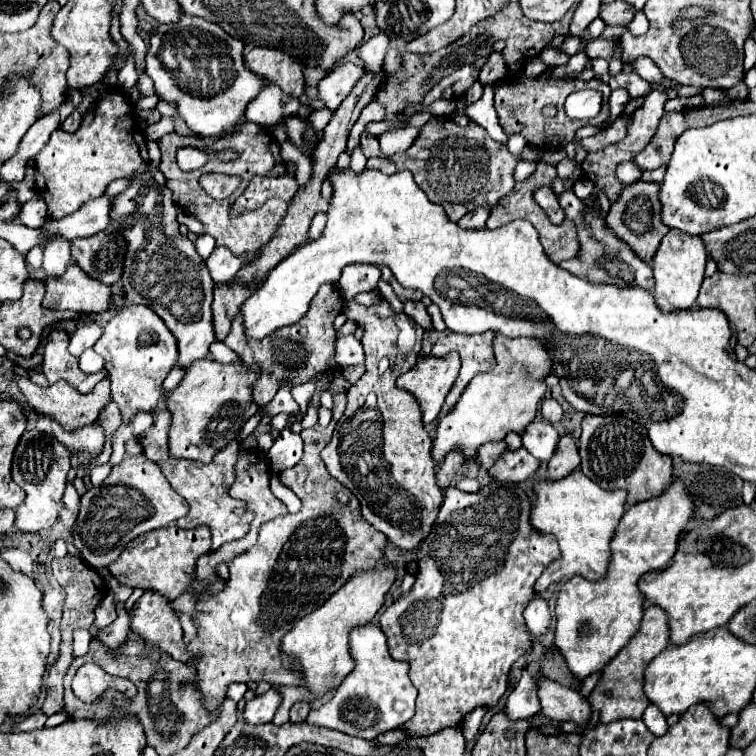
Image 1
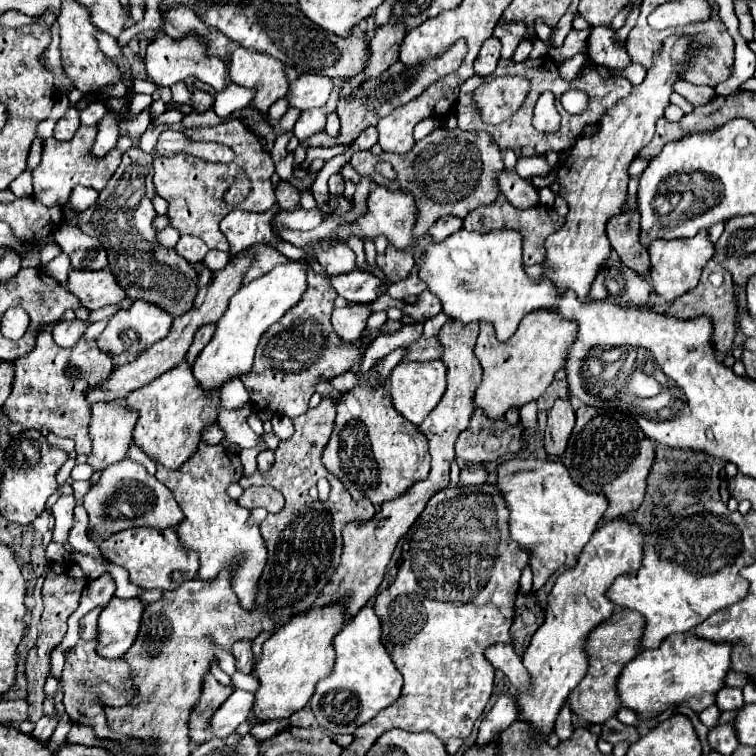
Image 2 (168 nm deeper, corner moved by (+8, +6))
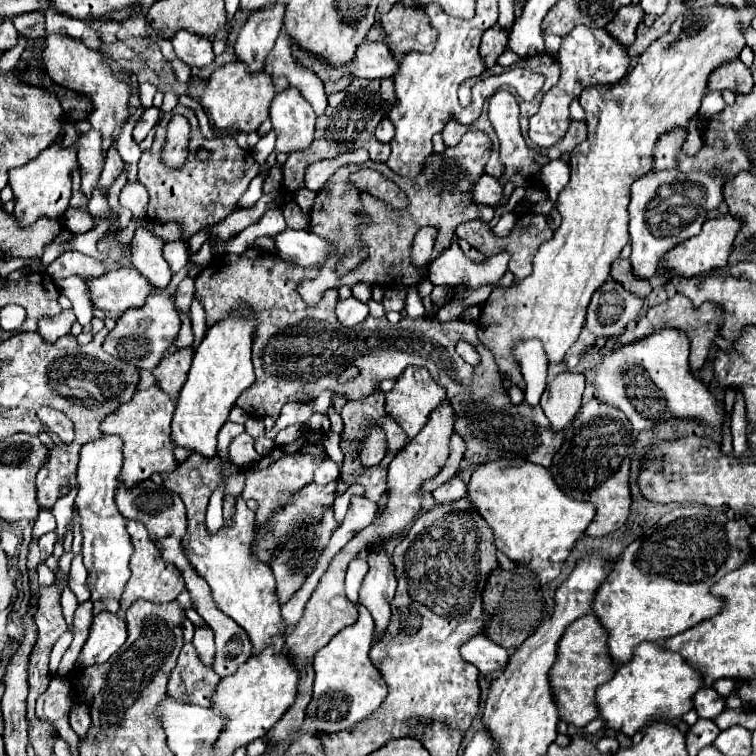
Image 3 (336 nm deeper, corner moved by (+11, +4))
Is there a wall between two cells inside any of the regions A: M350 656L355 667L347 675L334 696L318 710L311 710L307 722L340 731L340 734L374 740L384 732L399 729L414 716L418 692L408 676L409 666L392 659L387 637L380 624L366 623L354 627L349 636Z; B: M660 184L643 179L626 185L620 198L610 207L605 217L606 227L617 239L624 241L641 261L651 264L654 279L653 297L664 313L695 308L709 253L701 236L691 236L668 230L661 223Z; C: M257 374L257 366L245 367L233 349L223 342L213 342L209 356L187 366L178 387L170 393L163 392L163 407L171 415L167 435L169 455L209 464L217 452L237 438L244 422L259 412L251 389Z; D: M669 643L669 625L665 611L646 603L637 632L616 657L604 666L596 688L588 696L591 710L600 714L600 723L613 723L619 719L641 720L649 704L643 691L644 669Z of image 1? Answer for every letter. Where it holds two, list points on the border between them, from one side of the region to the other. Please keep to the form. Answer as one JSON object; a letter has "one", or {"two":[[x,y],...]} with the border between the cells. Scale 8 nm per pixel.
{"A":"one","B":{"two":[[668,230],[661,238],[651,258],[651,263]]},"C":{"two":[[208,357],[223,363],[238,360]]},"D":"one"}

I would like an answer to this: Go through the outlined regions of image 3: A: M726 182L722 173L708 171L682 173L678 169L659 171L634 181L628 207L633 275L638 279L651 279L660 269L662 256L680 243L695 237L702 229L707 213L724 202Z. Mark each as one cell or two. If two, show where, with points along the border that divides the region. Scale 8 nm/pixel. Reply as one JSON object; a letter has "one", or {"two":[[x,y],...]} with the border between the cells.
{"A":"one"}

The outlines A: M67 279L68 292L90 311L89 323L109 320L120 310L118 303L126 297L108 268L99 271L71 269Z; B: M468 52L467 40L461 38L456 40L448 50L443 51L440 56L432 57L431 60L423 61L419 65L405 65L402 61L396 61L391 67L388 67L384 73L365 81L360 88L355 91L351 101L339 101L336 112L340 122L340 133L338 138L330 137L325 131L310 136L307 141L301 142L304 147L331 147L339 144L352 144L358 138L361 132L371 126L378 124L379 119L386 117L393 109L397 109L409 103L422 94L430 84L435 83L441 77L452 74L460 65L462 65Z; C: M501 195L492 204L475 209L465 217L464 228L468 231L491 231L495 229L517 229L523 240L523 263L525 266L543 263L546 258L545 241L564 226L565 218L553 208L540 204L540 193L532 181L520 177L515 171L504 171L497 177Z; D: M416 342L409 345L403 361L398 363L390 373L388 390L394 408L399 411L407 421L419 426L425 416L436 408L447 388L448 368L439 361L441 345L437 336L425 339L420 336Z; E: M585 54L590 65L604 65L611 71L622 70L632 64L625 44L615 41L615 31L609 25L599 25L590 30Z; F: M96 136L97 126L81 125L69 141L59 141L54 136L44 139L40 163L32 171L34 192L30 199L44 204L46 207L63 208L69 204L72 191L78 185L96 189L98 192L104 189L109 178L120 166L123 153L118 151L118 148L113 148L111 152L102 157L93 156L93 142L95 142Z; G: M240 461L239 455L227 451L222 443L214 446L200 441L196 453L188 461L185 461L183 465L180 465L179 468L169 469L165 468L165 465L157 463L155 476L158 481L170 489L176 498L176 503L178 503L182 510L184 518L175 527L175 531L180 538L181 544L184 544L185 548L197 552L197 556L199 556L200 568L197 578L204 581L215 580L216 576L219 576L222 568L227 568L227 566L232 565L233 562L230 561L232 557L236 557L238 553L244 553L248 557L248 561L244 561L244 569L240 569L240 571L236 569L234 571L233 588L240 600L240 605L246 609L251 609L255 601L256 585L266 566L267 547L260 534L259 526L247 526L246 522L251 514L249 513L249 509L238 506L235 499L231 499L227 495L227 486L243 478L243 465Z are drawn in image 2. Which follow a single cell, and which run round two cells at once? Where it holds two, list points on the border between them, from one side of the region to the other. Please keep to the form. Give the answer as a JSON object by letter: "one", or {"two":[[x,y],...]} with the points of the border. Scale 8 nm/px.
{"A":{"two":[[117,304],[105,304],[90,312]]},"B":"one","C":{"two":[[501,194],[517,208],[536,207]]},"D":{"two":[[438,359],[433,358],[423,361],[403,360]]},"E":"one","F":"one","G":"one"}

